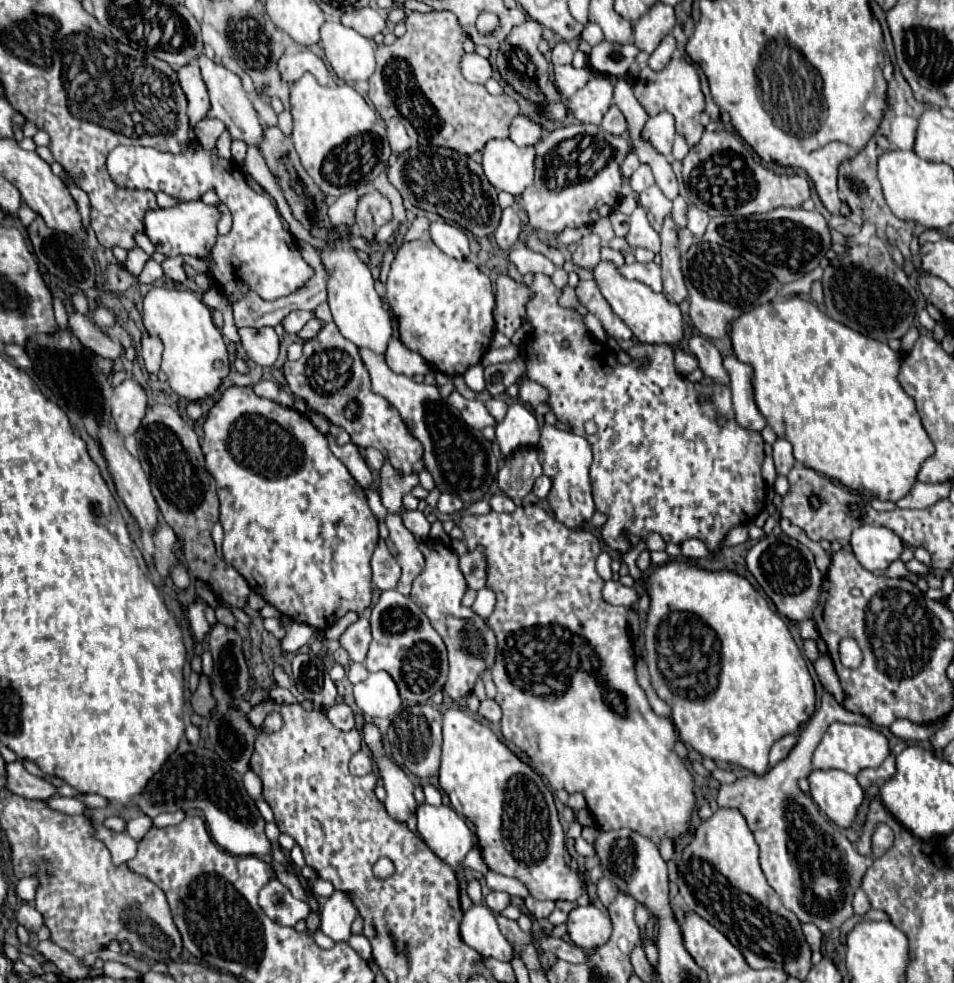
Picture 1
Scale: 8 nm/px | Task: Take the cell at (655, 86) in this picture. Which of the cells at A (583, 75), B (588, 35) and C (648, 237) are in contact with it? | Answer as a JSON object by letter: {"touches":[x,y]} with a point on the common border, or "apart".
{"A":"apart","B":"apart","C":"apart"}

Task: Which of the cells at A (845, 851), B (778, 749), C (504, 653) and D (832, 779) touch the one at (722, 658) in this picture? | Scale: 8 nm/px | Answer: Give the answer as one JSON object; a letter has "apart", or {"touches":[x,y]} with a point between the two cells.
{"A":{"touches":[757,773]},"B":{"touches":[773,743]},"C":{"touches":[674,727]},"D":"apart"}

